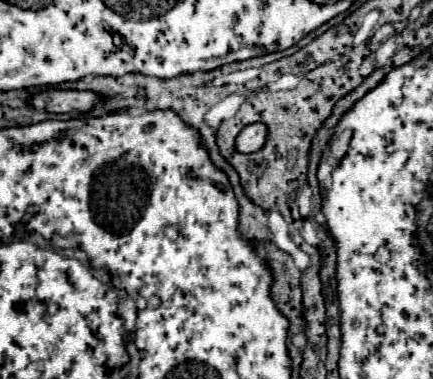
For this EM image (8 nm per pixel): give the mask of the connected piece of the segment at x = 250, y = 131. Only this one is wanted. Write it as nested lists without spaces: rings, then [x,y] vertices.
[[[253,123],[243,127],[243,131],[235,139],[235,149],[239,153],[255,153],[265,145],[267,127],[263,123]]]

